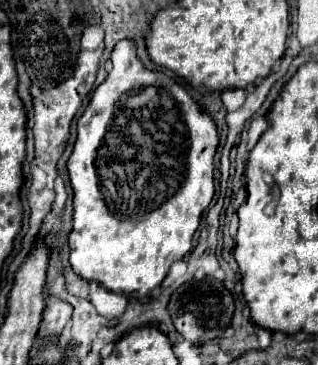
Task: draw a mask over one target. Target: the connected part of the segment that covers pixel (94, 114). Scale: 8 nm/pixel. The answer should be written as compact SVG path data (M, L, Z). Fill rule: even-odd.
M120 40L112 50L110 60L112 60L112 70L108 72L106 80L94 90L94 94L90 98L90 104L86 106L84 114L78 118L78 124L76 124L78 136L76 136L76 144L74 144L74 150L72 150L70 160L68 160L70 184L72 184L72 190L74 190L74 224L72 224L72 232L68 236L70 264L72 264L76 274L80 274L86 280L94 280L94 282L102 284L110 292L132 294L132 296L138 296L138 298L146 298L146 296L152 294L154 288L158 288L162 284L162 280L166 278L168 268L172 266L172 262L184 258L190 252L192 236L200 226L202 212L208 208L208 204L214 198L214 154L216 154L216 148L218 148L218 132L216 132L214 118L208 112L204 112L190 98L190 94L186 92L184 86L174 82L164 72L144 68L144 64L140 62L140 58L136 54L136 42L134 40Z

